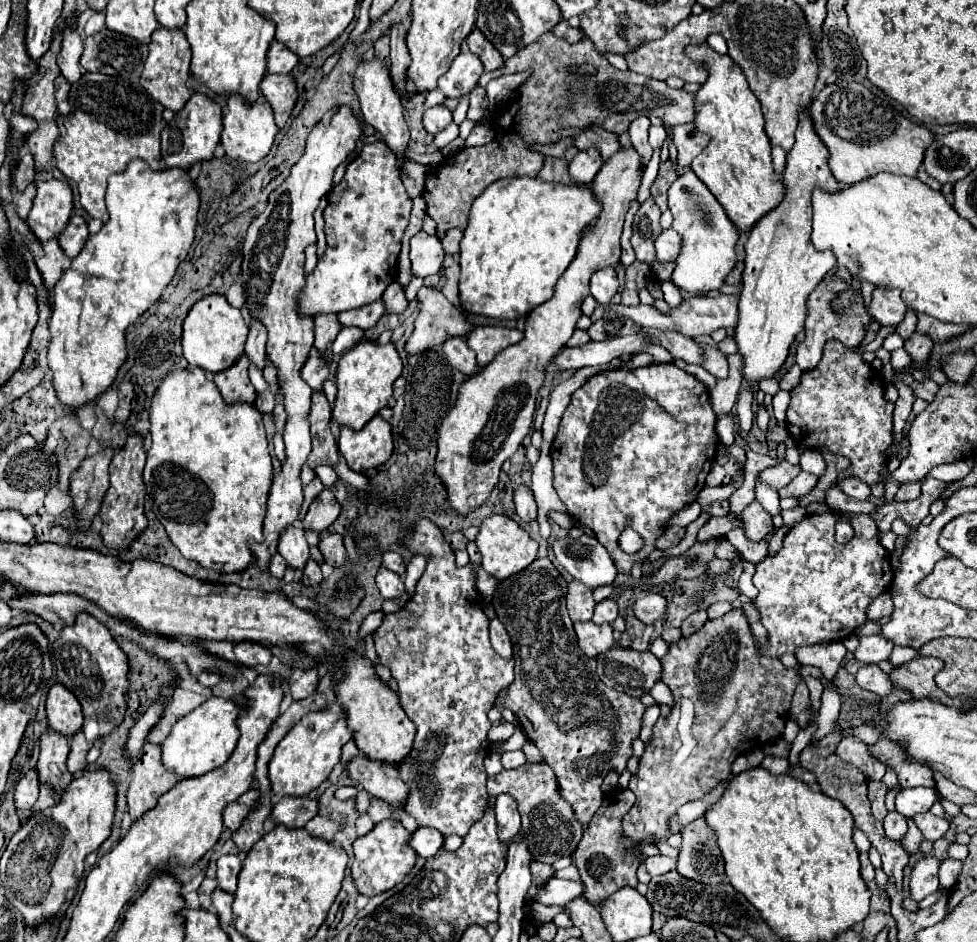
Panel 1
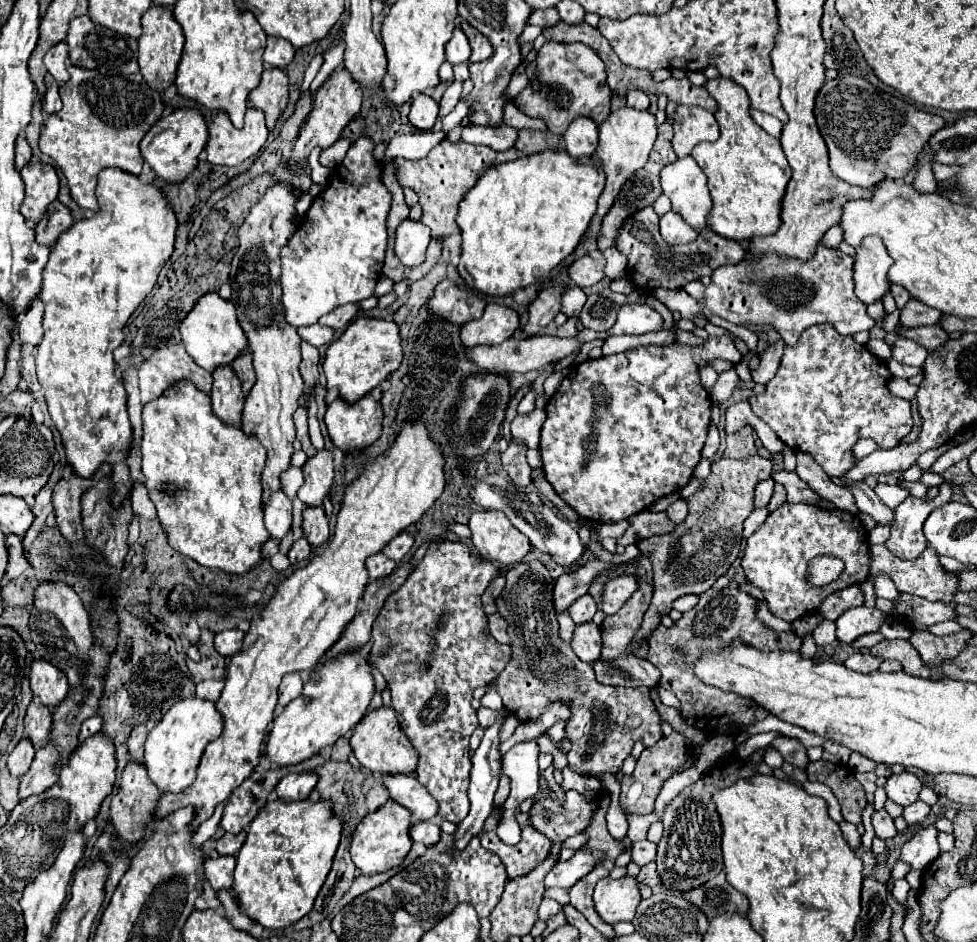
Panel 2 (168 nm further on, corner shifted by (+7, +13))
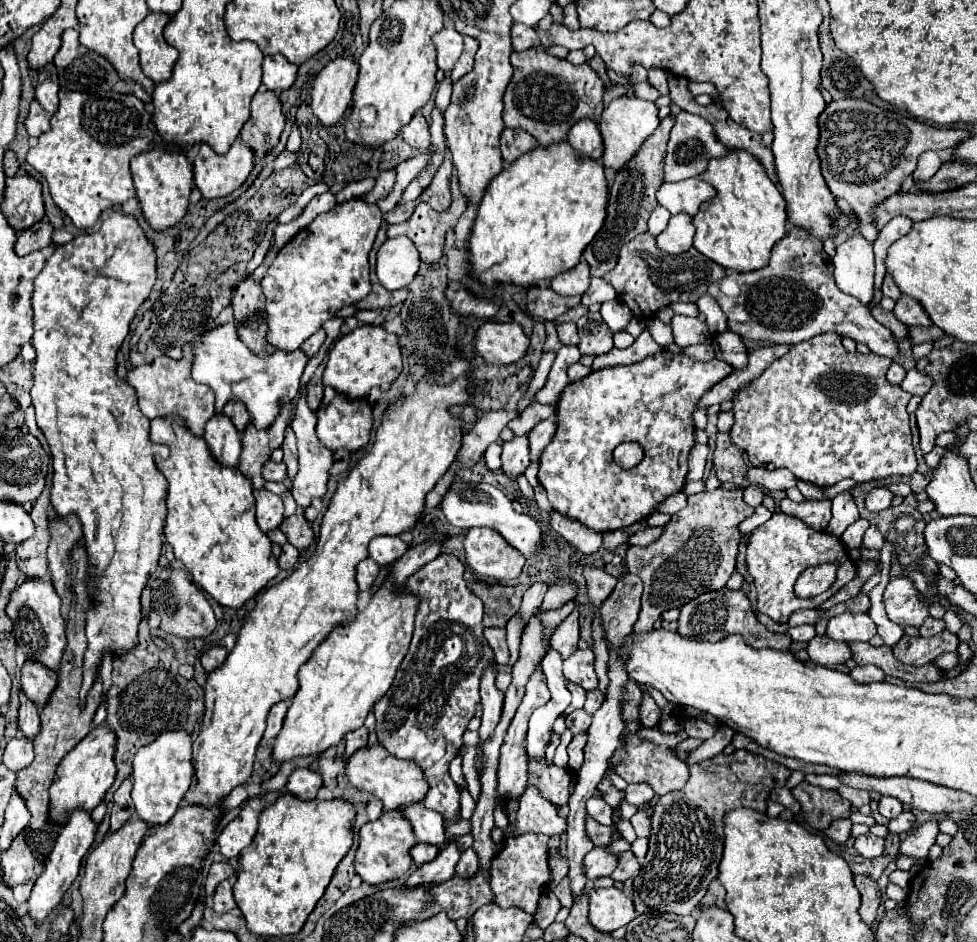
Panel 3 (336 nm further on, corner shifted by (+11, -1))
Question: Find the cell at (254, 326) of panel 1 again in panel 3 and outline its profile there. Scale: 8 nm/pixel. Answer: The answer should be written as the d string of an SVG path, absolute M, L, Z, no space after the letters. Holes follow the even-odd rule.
M228 401L226 405L224 405L224 413L232 419L232 423L236 425L236 429L238 431L244 431L244 427L248 425L248 421L250 421L250 415L248 415L248 409L246 409L246 405L240 401Z

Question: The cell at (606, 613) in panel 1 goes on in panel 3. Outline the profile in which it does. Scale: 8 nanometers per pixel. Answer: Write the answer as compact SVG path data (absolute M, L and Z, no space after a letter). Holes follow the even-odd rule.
M572 611L554 631L552 635L552 647L562 653L562 659L568 659L578 649L580 639L580 621L578 611Z

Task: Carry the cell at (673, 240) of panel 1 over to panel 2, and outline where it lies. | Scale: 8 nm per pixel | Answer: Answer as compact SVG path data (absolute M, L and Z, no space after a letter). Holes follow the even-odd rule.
M670 211L660 219L660 235L666 243L678 245L678 243L694 241L698 237L698 231L686 225L686 221L682 221L682 215Z

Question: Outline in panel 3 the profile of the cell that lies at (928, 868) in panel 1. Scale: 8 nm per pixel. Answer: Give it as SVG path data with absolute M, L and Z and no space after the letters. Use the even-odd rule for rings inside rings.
M930 821L924 823L920 827L916 827L904 841L900 847L900 853L914 859L914 861L926 861L928 859L928 851L934 845L938 835L938 823Z

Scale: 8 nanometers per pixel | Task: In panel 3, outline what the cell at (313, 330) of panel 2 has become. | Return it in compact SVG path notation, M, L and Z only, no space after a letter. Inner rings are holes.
M234 323L218 325L214 329L204 331L202 337L192 343L192 357L194 357L194 363L192 363L192 379L196 383L208 385L216 393L216 403L218 403L218 399L222 399L222 405L226 403L226 399L240 399L240 401L244 401L246 407L248 407L250 419L256 423L258 429L270 427L270 423L278 415L280 405L286 403L286 401L292 401L298 395L300 377L302 377L302 373L304 373L304 369L308 365L308 357L306 357L306 353L302 349L288 351L288 353L286 351L274 351L274 355L262 357L262 359L256 357L256 355L252 355L250 349L240 341Z

